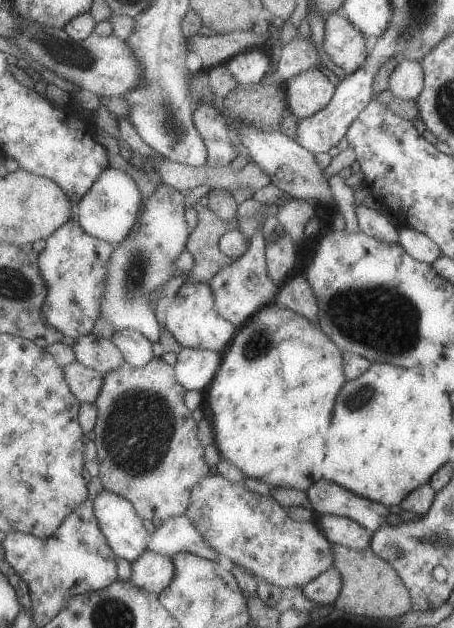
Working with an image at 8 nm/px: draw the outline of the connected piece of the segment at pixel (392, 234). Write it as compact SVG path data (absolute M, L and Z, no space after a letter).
M359 204L354 207L358 229L369 237L387 243L398 243L399 226L381 212Z

